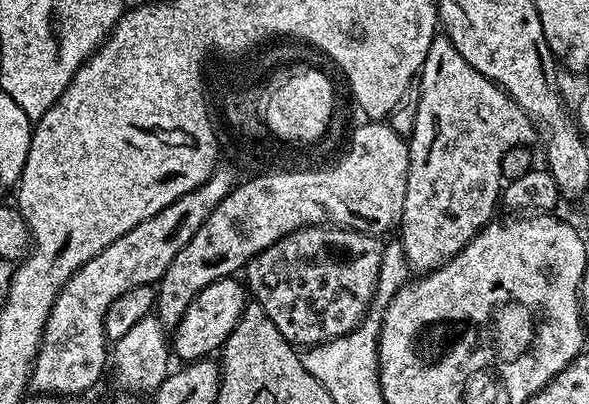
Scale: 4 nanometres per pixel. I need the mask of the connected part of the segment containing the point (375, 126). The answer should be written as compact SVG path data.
M375 119L363 124L367 125L357 126L355 134L350 134L351 150L336 165L331 163L326 167L307 171L260 172L258 175L248 176L248 181L240 180L231 194L217 203L205 223L197 227L197 235L193 235L193 239L189 239L189 243L185 243L185 247L177 251L177 259L169 263L165 275L157 282L153 313L165 330L174 330L181 315L185 315L189 303L193 303L193 299L201 291L205 291L209 283L223 277L235 277L238 269L239 272L246 270L247 264L258 253L273 247L273 243L306 225L333 225L372 235L383 235L386 229L394 230L398 226L405 207L411 150L405 138L397 135L390 123Z

